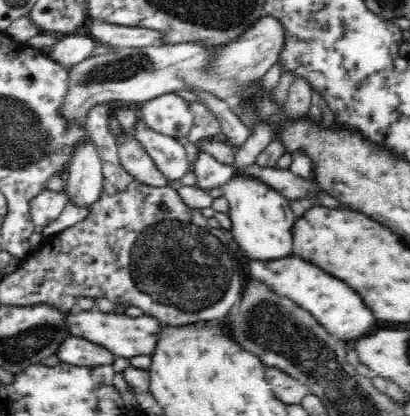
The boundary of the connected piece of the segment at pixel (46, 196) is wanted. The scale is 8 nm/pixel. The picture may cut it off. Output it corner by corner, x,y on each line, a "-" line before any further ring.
46,189
41,194
37,194
30,202
30,215
35,228
39,230
49,226
63,212
67,200
68,196
65,192
57,193

